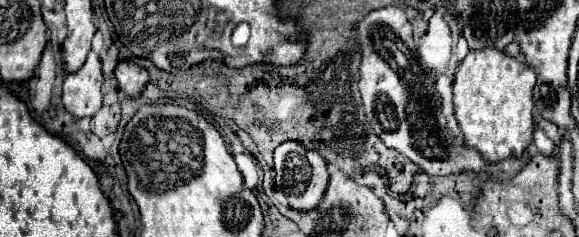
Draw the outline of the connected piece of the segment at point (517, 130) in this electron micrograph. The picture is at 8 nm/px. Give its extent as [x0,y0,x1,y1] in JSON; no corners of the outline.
[452,49,536,163]

